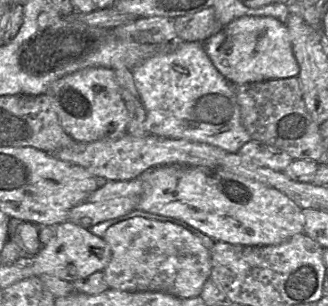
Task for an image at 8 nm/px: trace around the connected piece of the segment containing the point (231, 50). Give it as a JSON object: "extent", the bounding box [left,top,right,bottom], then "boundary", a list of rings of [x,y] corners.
{"extent":[203,16,299,84],"boundary":[[[243,16],[223,26],[203,42],[205,51],[220,74],[232,84],[297,77],[299,65],[293,54],[288,27],[271,16]]]}

